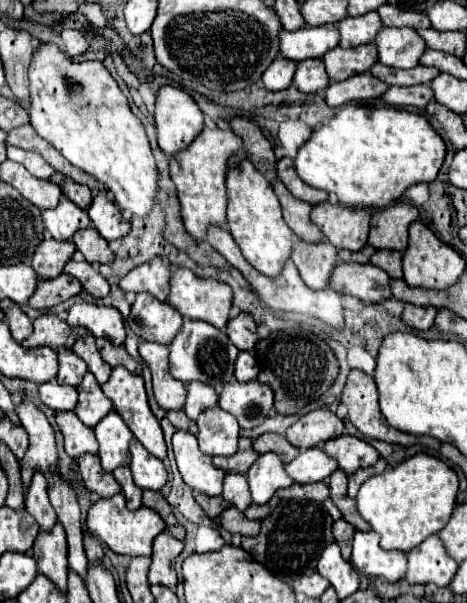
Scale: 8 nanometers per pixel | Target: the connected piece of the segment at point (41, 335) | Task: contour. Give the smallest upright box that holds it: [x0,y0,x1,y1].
[22,314,84,348]

